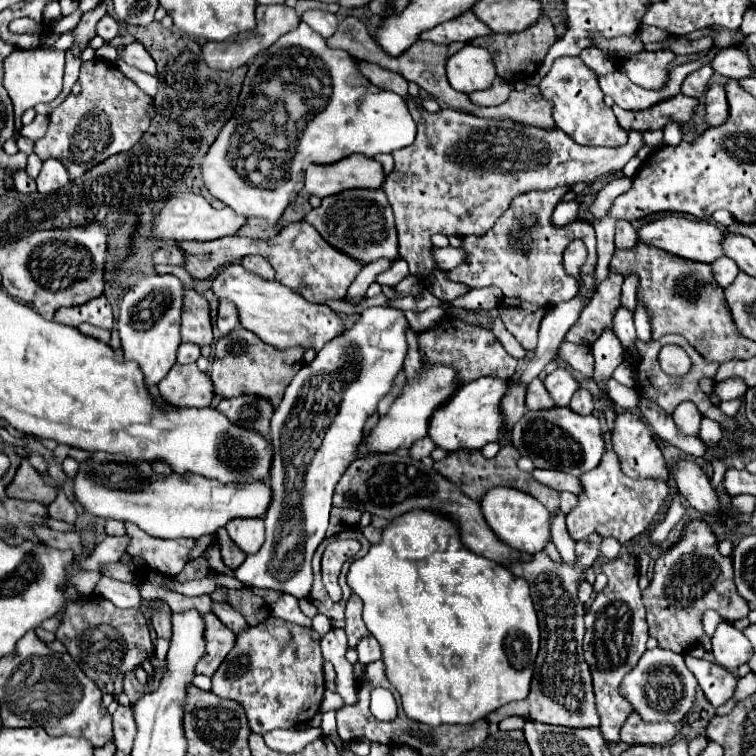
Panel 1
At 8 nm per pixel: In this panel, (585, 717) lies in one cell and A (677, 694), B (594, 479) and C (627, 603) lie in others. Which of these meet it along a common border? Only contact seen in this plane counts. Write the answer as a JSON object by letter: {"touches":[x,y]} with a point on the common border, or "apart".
{"A":"apart","B":{"touches":[589,534]},"C":{"touches":[589,669]}}

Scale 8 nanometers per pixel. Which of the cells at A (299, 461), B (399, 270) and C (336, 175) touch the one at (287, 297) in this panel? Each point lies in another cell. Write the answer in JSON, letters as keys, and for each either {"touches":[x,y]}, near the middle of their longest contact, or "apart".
{"A":{"touches":[331,338]},"B":"apart","C":"apart"}

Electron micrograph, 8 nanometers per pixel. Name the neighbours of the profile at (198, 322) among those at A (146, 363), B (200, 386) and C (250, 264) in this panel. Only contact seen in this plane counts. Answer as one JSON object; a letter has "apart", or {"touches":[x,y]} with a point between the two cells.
{"A":{"touches":[180,316]},"B":"apart","C":"apart"}

